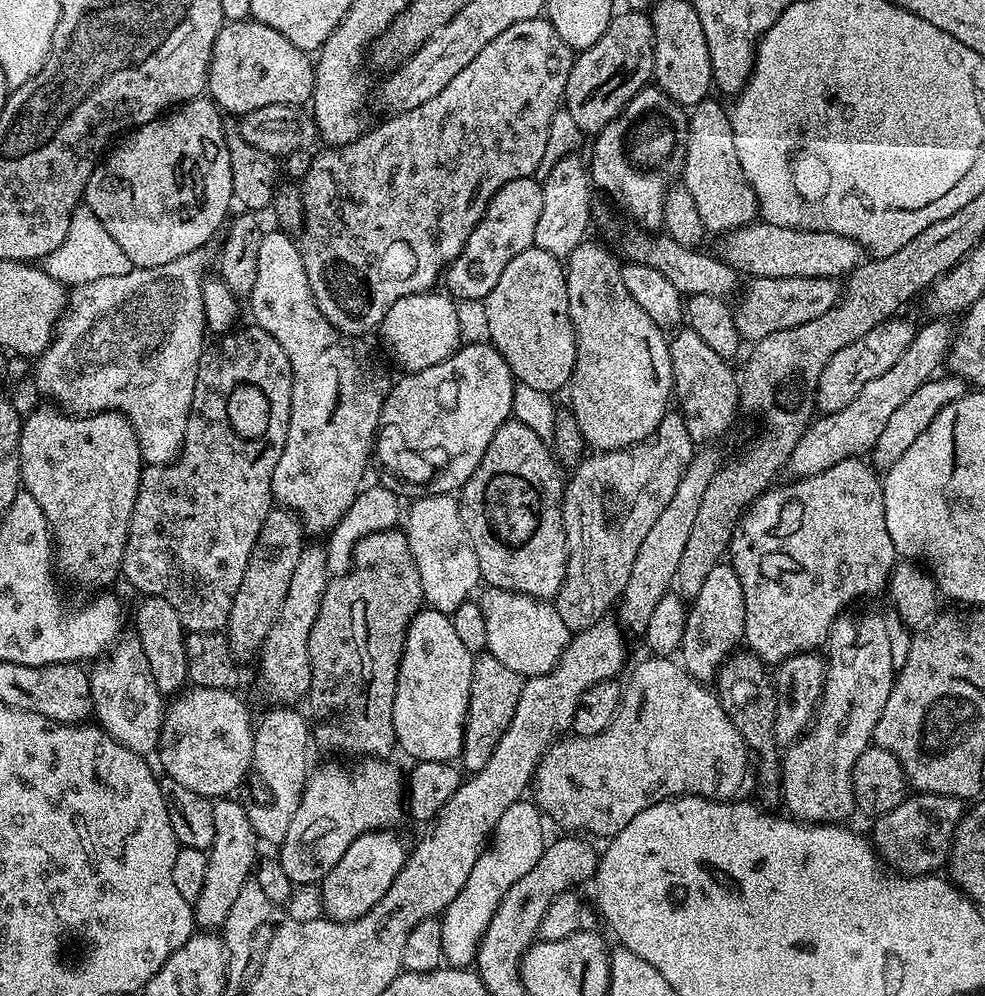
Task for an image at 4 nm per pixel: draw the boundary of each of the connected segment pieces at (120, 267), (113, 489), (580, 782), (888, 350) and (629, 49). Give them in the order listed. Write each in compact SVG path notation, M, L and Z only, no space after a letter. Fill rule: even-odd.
M81 206L74 210L70 218L66 242L62 242L58 250L44 257L42 267L44 272L50 274L50 278L54 278L59 284L75 286L98 282L98 278L114 278L117 274L126 274L131 272L134 266L130 258L126 258L122 246L118 246L118 242L110 238L106 226L98 222L98 214L94 214L94 210L90 210L87 206Z
M47 406L48 408L36 408L32 413L23 417L20 426L20 482L23 491L32 495L34 502L42 506L42 514L46 514L48 526L54 533L54 564L59 575L76 584L85 584L88 588L99 589L101 586L108 586L115 576L121 575L120 563L126 550L128 541L128 527L130 518L134 514L134 502L138 498L138 486L140 485L140 474L146 465L140 456L140 443L136 437L136 431L131 422L121 412L94 412L91 416L78 416L69 414L59 407Z
M662 656L647 659L633 670L628 685L623 685L618 710L602 734L572 734L561 738L544 753L536 767L535 803L551 823L553 820L561 824L564 830L611 838L630 826L632 819L642 814L642 810L658 802L686 795L730 800L744 784L750 749L742 734L738 734L734 722L730 722L726 710L722 710L715 691L696 680L675 659Z
M893 318L882 322L870 334L862 334L858 342L850 342L850 346L842 346L830 362L826 362L826 370L822 370L820 381L816 387L816 406L821 413L827 414L842 410L842 406L850 406L854 398L858 398L858 390L866 386L866 382L878 378L878 374L886 374L902 354L906 354L906 346L910 346L916 337L917 325L908 320Z
M617 11L606 26L606 34L573 59L562 104L583 132L595 134L603 130L628 105L630 98L649 87L653 79L653 46L654 30L645 13L643 16L640 12Z

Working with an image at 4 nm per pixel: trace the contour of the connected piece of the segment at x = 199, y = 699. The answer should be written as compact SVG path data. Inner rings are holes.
M188 686L175 697L176 700L167 705L164 714L164 725L160 727L160 746L158 757L164 776L174 778L186 790L194 790L194 794L202 794L209 798L228 798L233 795L236 787L243 785L252 770L254 754L254 716L236 697L232 690L214 690L213 688L197 688Z

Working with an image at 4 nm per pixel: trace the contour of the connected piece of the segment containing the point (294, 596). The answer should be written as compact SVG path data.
M305 543L298 567L290 577L286 602L282 602L282 610L278 610L278 618L270 626L270 634L264 639L264 647L258 654L264 692L277 705L292 706L297 703L295 700L303 701L308 695L312 681L310 630L314 627L314 618L318 618L318 606L322 606L322 594L326 594L329 579L325 545Z

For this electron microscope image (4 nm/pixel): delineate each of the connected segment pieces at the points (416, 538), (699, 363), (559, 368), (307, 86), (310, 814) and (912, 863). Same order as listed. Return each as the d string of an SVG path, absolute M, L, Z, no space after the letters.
M452 494L421 496L413 499L411 504L412 509L406 512L406 531L412 557L422 578L424 604L451 614L458 610L458 606L469 603L482 584L478 554L462 522L459 499Z
M687 326L671 337L668 349L672 359L674 400L680 403L678 411L684 416L690 438L700 442L722 435L735 422L740 408L740 382L734 368L732 372L733 365L714 354L714 350Z
M535 246L522 250L518 258L510 258L506 270L502 270L502 278L490 290L488 299L483 301L484 320L488 323L488 336L493 348L497 348L506 358L513 377L519 383L542 390L549 394L567 389L576 361L576 335L570 318L568 291L566 290L566 268L554 254L546 254L546 250Z
M251 18L227 21L218 38L214 38L206 92L225 113L243 114L275 104L307 105L315 81L316 69L309 53L262 22Z
M364 758L359 762L353 763L356 764L352 768L352 776L343 768L340 764L324 764L320 769L313 771L308 778L308 785L304 788L304 797L302 802L298 806L297 812L294 813L294 818L290 822L290 830L286 830L286 838L284 843L279 845L278 848L278 859L282 870L286 870L286 874L290 879L292 879L293 885L297 884L319 884L323 880L326 874L330 874L330 870L334 870L334 866L338 866L338 858L342 858L342 854L346 854L346 850L350 846L350 842L354 842L356 836L362 835L364 832L378 832L381 830L391 829L392 824L396 824L400 820L400 812L402 816L402 805L406 800L406 784L402 779L402 772L395 768L394 765L388 764L392 762L385 762L380 758Z
M929 792L912 794L894 806L894 810L875 817L873 824L876 825L870 831L870 839L885 865L901 876L936 874L948 863L952 839L965 811L965 805L953 796Z

